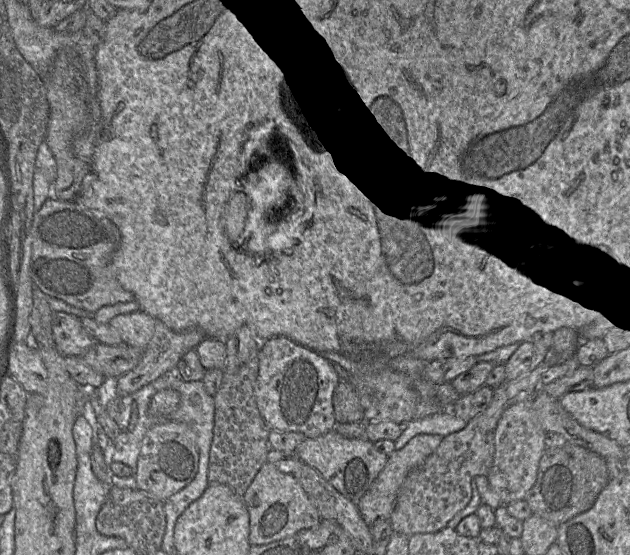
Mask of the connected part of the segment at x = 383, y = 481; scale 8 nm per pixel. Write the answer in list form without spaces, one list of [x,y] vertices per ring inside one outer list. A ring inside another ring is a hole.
[[[418,434],[411,438],[404,447],[398,450],[395,449],[388,456],[384,468],[357,504],[361,517],[369,527],[378,518],[390,519],[399,489],[406,476],[426,461],[440,445],[443,437],[444,436],[438,434]]]

